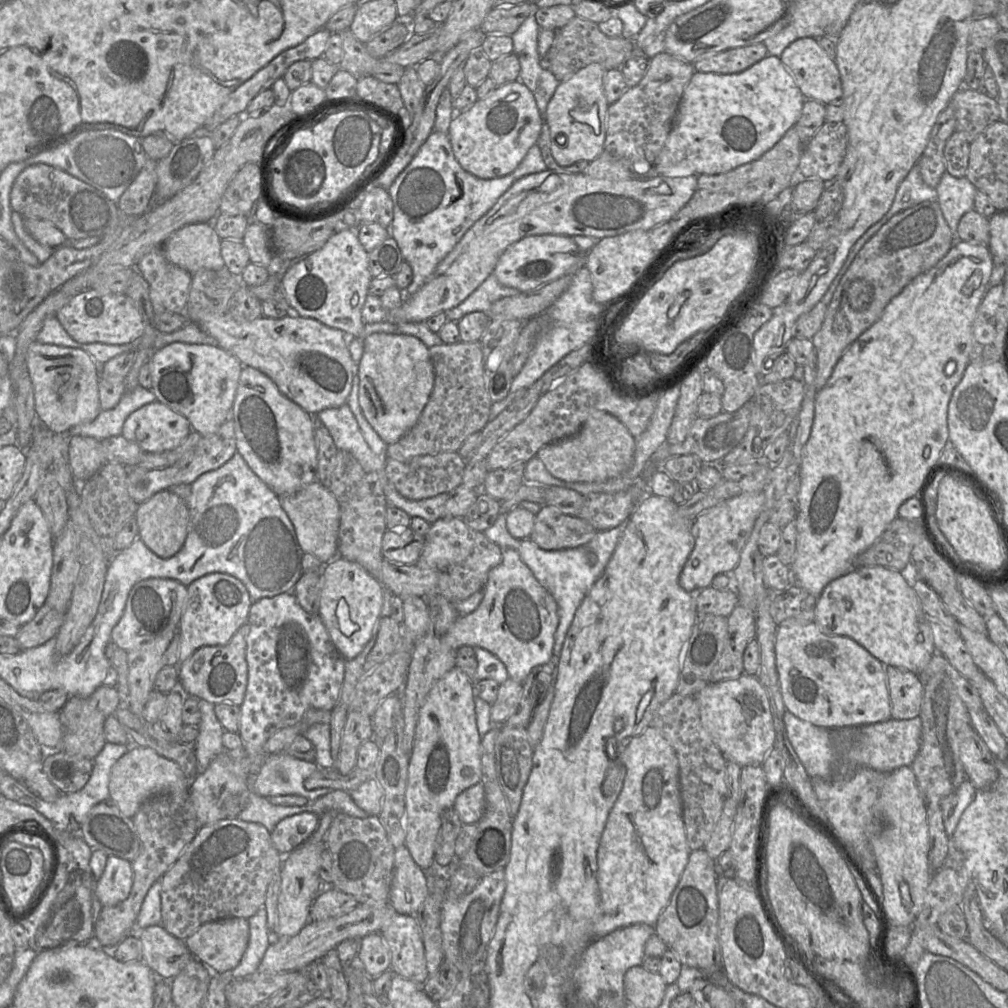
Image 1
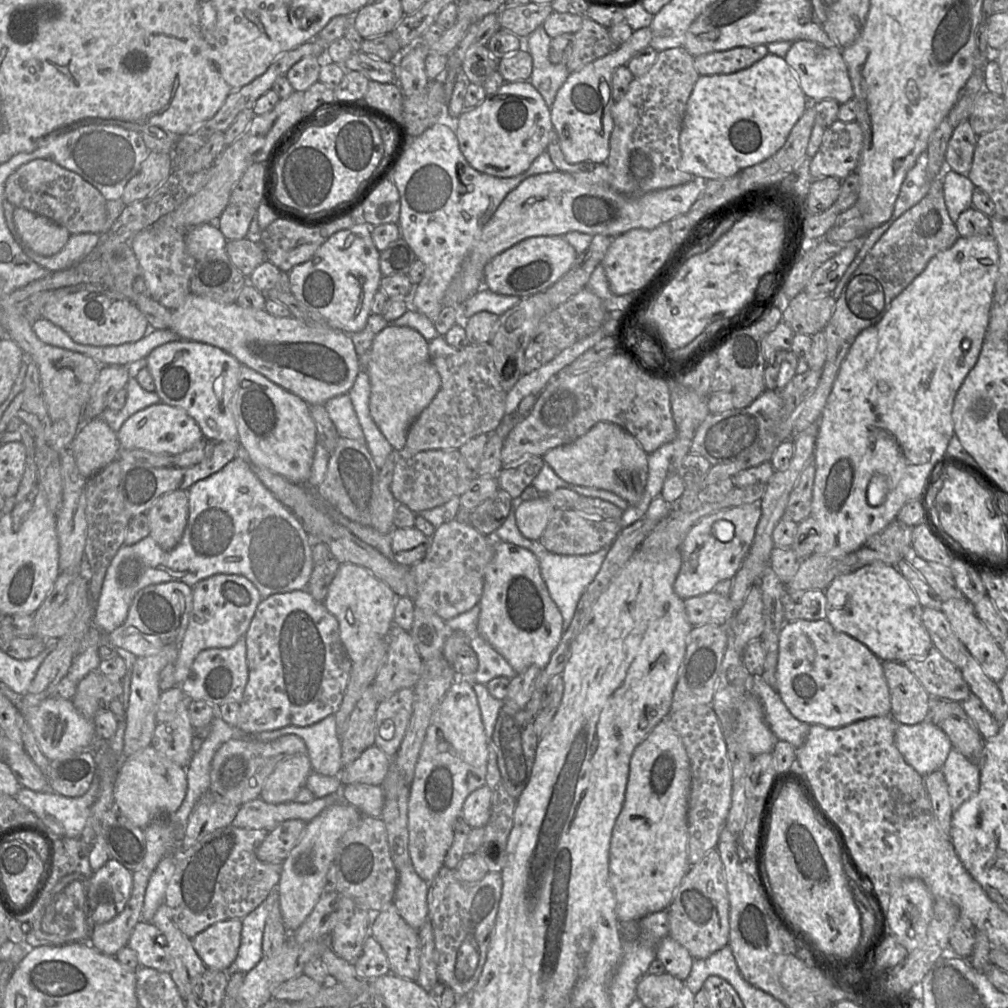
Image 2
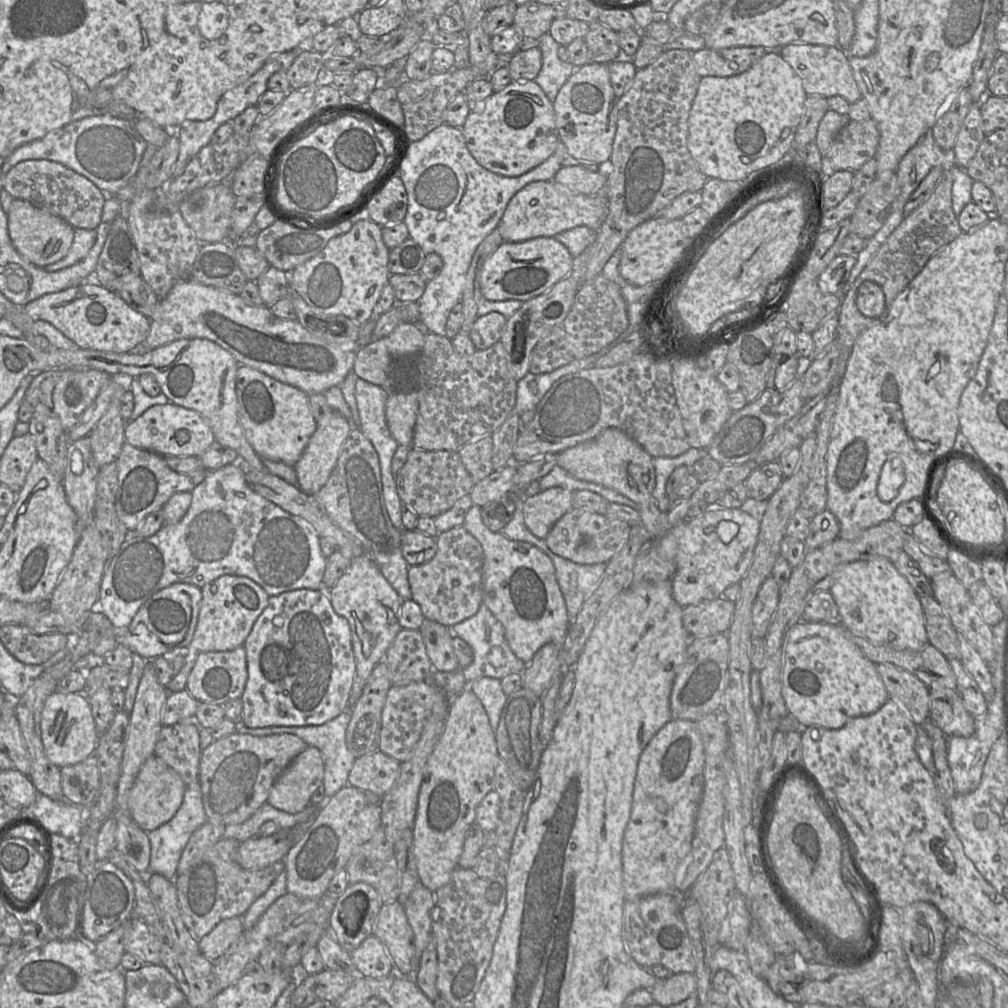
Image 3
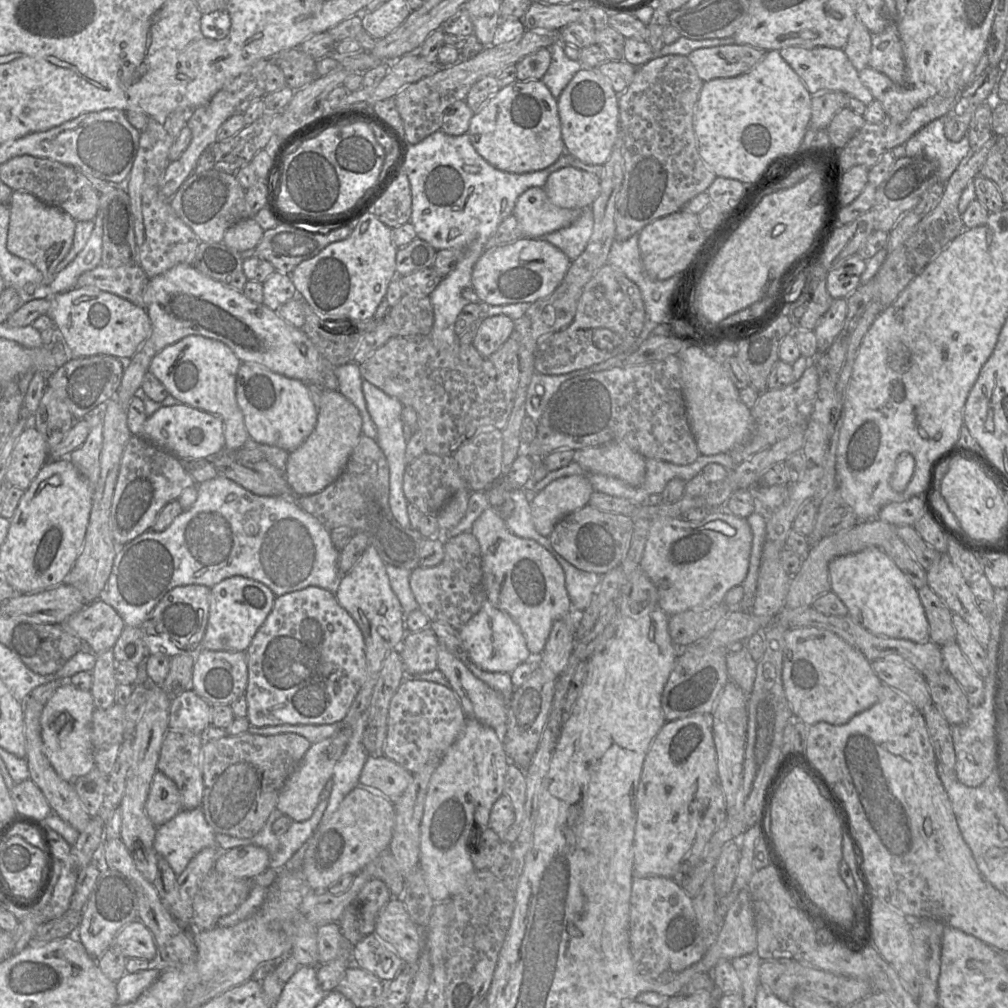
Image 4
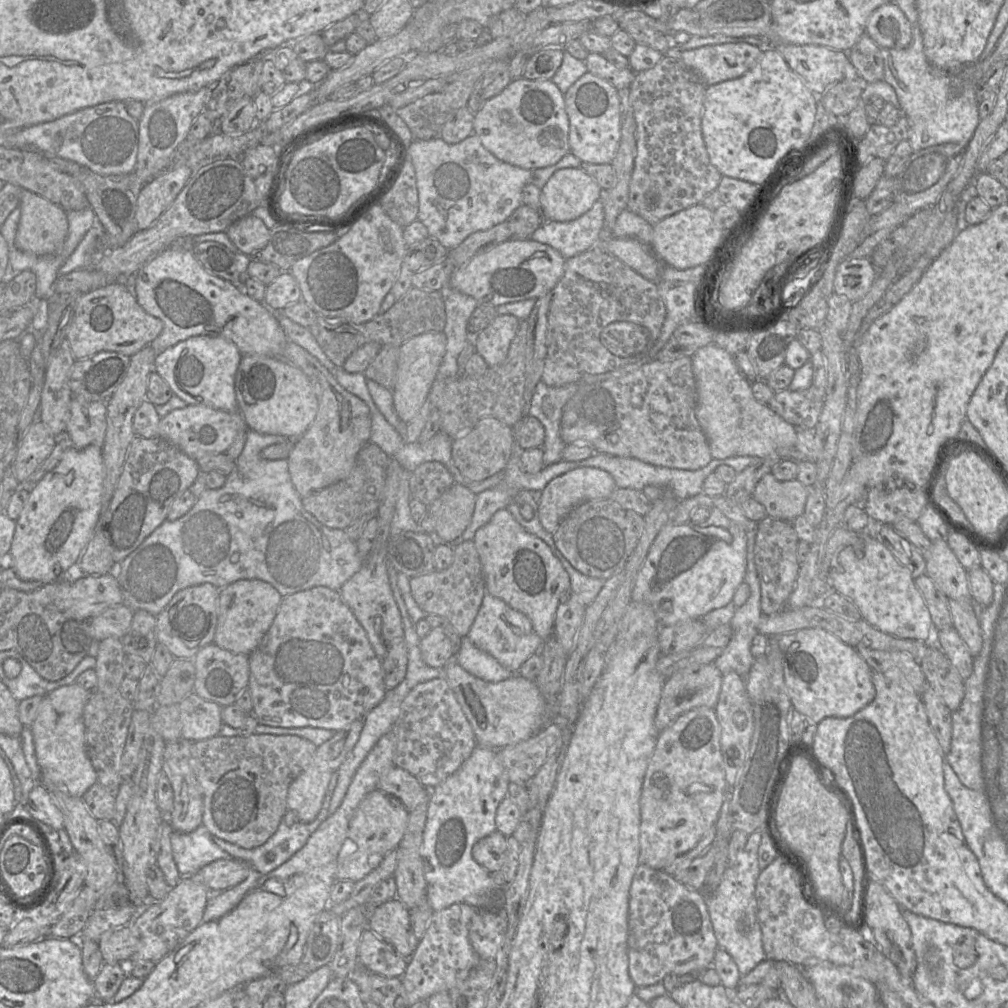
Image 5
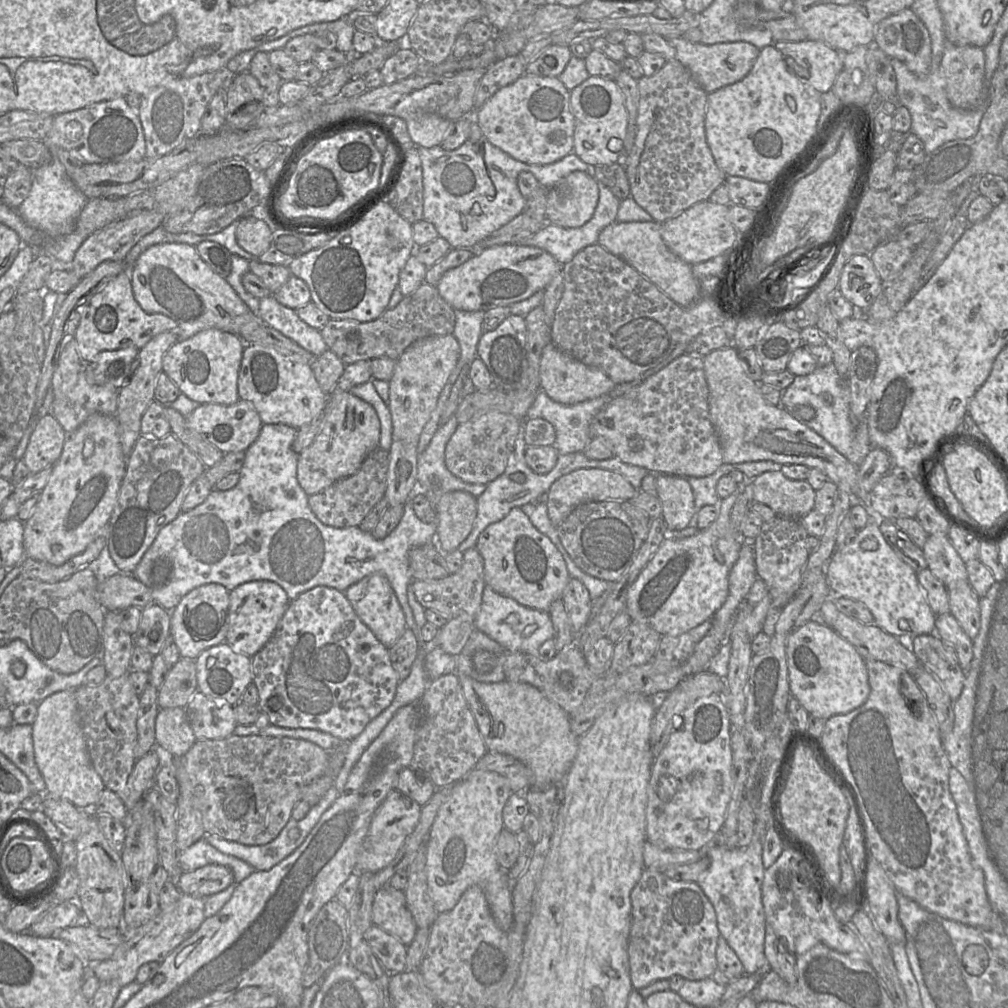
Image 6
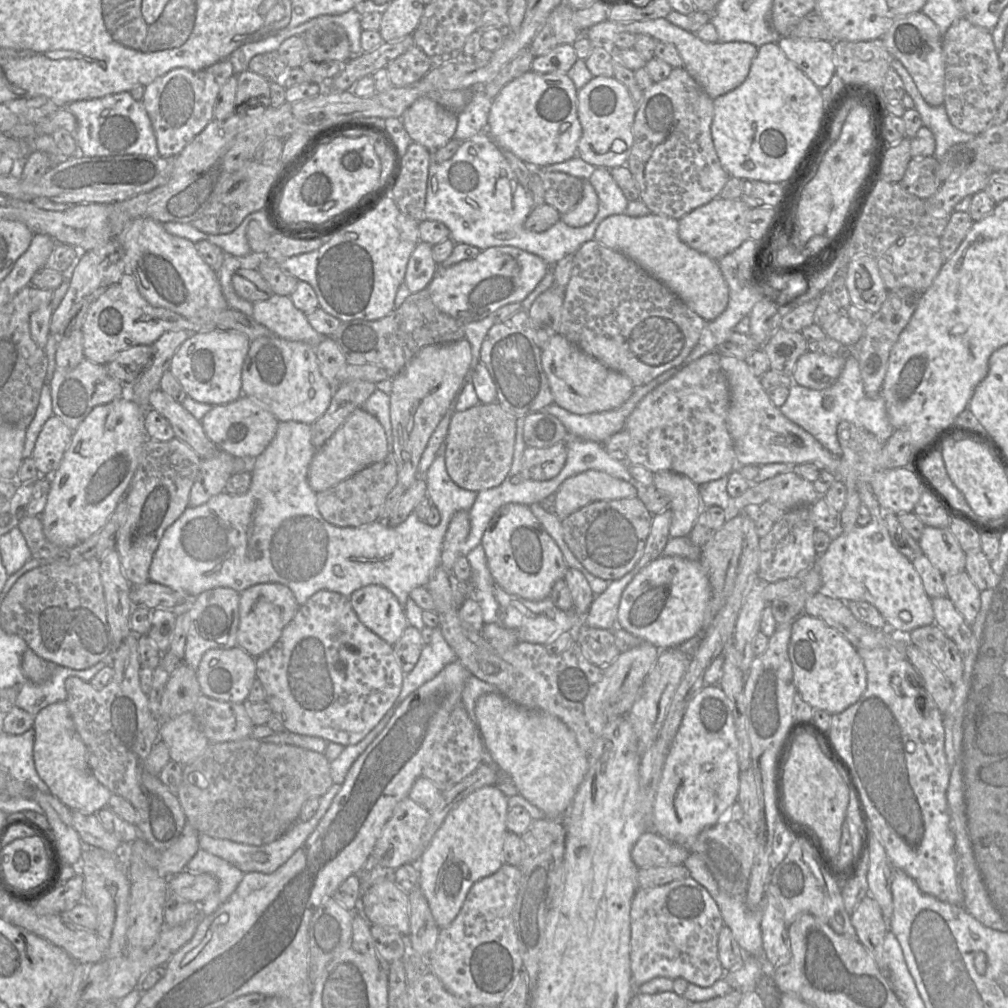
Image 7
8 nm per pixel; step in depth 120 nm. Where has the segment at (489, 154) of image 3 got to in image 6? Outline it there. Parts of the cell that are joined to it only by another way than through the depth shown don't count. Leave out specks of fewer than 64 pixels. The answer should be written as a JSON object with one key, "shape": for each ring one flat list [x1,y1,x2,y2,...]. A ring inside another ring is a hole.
{"shape":[[524,74,496,91,480,109,473,110,469,117,478,124,491,144,526,164,554,163,573,151,575,119,570,108,570,91,558,77]]}

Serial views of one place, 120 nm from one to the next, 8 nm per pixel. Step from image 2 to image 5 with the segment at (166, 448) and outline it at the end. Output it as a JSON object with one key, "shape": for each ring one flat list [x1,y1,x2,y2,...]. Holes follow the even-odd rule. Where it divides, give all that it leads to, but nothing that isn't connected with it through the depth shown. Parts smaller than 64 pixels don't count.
{"shape":[[205,405,175,409,161,417,159,436,174,444,188,456,198,459,206,454,226,453,241,431,250,430,240,411,227,412]]}

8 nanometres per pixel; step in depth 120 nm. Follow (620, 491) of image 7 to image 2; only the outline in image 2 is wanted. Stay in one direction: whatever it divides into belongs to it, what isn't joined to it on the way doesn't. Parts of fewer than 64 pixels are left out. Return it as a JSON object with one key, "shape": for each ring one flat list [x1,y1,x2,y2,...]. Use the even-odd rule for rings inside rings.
{"shape":[[540,495,530,501,517,501,515,505,516,524,522,535,537,541,544,532,555,507,547,495]]}

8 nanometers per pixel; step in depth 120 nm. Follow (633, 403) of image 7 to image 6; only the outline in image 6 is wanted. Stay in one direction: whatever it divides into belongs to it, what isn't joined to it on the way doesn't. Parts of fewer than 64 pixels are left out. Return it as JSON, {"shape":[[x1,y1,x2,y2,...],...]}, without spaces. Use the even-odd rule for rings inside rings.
{"shape":[[540,389,526,417,542,418,553,425,556,440,552,445,559,455,582,452,592,440,589,431,591,420,611,400,609,395,604,394,595,399,563,405,553,401]]}

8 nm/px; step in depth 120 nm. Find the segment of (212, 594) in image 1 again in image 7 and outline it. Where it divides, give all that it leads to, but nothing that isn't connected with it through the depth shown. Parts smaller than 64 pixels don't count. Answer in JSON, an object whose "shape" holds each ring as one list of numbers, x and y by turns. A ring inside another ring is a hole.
{"shape":[[261,583,240,593,237,647,254,658,268,651,280,638,283,629,299,609,292,591,280,583]]}

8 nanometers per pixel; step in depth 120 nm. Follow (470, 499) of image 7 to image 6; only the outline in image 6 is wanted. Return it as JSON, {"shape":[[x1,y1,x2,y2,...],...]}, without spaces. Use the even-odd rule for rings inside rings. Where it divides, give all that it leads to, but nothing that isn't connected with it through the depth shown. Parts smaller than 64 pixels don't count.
{"shape":[[455,415,441,425,426,449,417,458,417,488,430,500,433,510,441,496,451,491,466,491,475,498,487,485,466,483,454,476,445,465,445,448,458,426]]}

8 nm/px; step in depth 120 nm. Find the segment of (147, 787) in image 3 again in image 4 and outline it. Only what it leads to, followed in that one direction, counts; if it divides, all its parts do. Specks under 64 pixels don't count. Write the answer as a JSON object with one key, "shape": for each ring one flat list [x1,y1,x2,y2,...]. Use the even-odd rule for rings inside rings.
{"shape":[[156,771,145,803,145,812,152,823,159,827,181,810,182,800,177,785,163,772]]}

